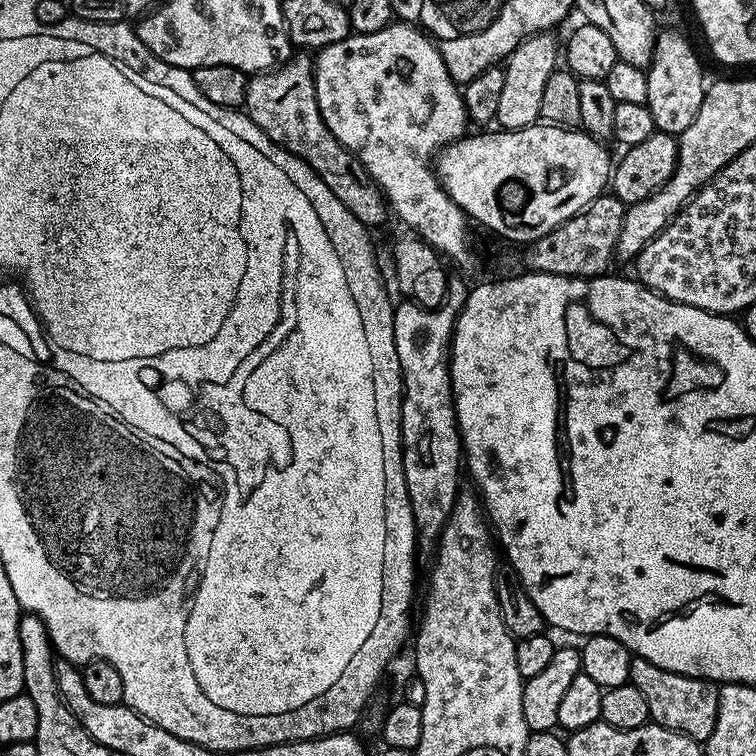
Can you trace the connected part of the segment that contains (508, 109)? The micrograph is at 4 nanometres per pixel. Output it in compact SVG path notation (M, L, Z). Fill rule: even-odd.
M551 31L536 32L527 36L522 43L506 58L503 65L506 83L502 86L502 95L498 101L498 114L495 123L501 129L528 128L540 120L542 93L550 74L558 68L558 44Z

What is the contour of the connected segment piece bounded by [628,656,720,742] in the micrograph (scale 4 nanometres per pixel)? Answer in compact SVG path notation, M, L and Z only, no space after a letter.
M633 656L628 683L638 686L638 691L646 697L651 723L681 732L697 742L707 742L710 734L714 734L714 722L718 722L720 689L711 680L690 678L686 674L662 670L654 666L654 662L646 662L646 658Z

